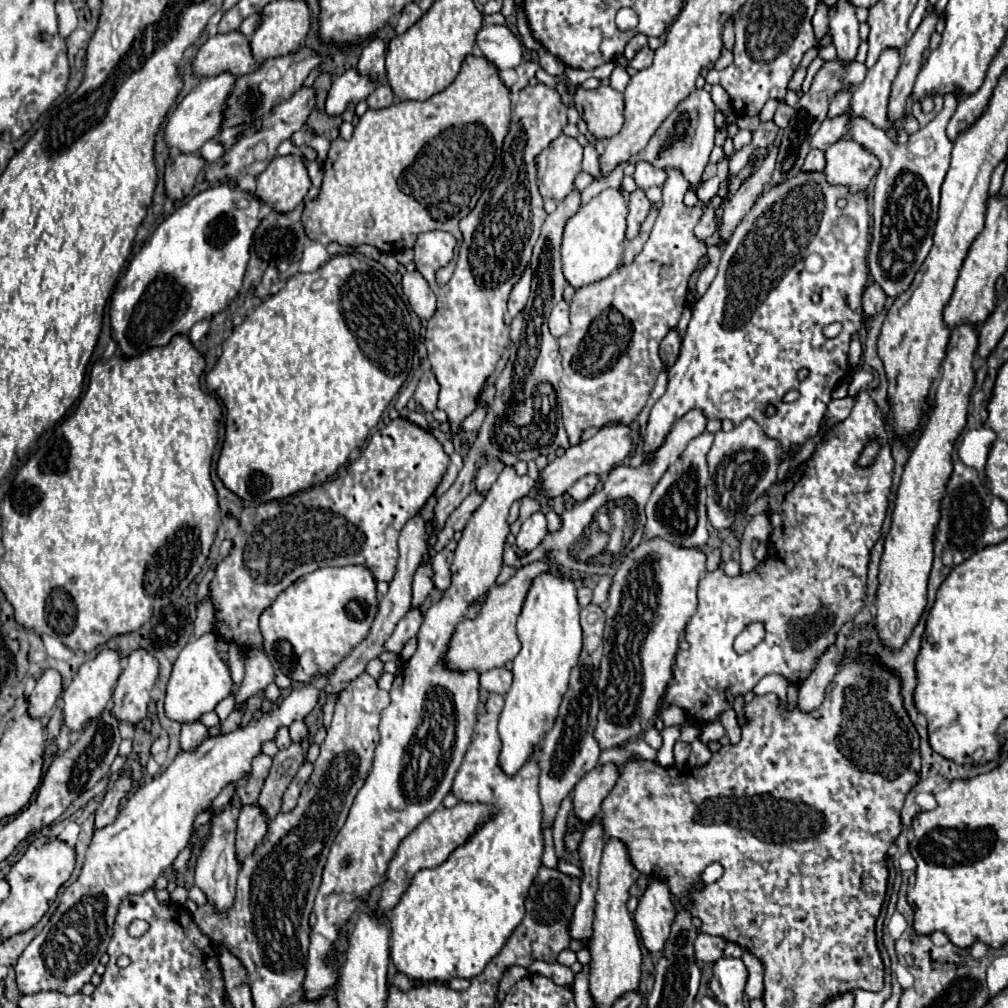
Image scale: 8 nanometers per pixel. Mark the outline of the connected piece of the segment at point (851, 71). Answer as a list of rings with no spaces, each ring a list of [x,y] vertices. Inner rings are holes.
[[[854,62],[850,68],[848,68],[848,84],[852,84],[852,88],[856,88],[862,80],[864,80],[864,74],[866,74],[866,66],[864,64],[858,64],[858,62]]]

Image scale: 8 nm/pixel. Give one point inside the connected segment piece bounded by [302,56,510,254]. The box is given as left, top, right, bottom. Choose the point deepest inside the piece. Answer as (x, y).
(413, 167)

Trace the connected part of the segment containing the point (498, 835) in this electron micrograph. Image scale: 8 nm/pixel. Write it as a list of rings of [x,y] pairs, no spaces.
[[[488,694],[486,696],[486,714],[478,716],[472,744],[464,756],[464,762],[454,778],[452,792],[462,802],[488,802],[494,804],[498,814],[492,816],[482,830],[478,830],[470,842],[456,848],[450,858],[430,870],[420,870],[408,890],[402,894],[400,902],[390,912],[390,928],[392,928],[392,962],[398,972],[402,972],[408,980],[414,982],[442,982],[446,984],[450,978],[458,976],[464,980],[476,978],[488,966],[488,960],[496,958],[504,948],[508,936],[524,918],[524,898],[528,888],[532,886],[542,852],[542,804],[538,798],[538,760],[530,758],[528,764],[514,776],[506,776],[498,768],[498,752],[500,752],[500,738],[498,738],[498,716],[502,710],[502,696]]]

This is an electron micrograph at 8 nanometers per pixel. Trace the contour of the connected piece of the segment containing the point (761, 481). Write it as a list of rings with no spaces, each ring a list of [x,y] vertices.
[[[744,420],[732,432],[718,432],[714,436],[714,444],[708,452],[708,470],[710,478],[706,484],[708,500],[708,520],[714,530],[730,530],[736,520],[746,516],[746,510],[752,502],[756,502],[774,482],[780,460],[780,444],[764,436],[762,428],[754,420]]]

